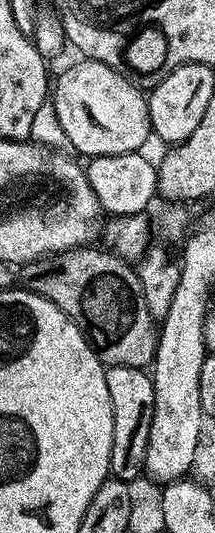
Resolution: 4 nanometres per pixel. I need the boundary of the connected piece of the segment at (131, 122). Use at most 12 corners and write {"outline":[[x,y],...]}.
{"outline":[[79,60],[52,85],[70,149],[137,153],[151,136],[144,93]]}

